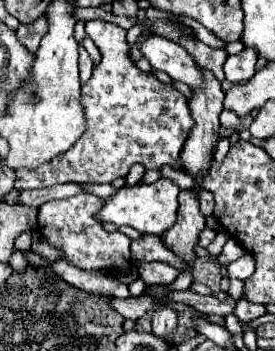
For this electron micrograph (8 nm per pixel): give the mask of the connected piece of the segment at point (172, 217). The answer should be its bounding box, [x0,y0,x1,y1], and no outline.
[100,179,178,235]

